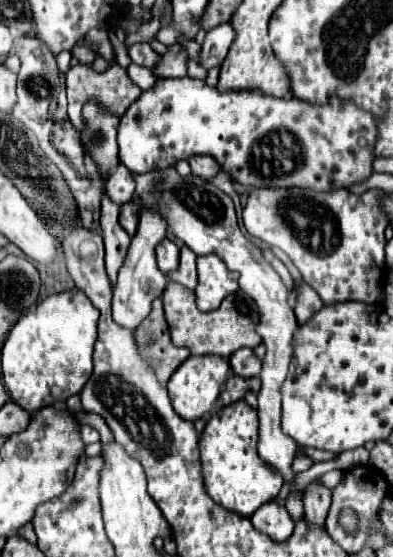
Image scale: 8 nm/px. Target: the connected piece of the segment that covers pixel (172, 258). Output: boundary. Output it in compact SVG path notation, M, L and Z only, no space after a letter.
M162 240L156 246L156 258L158 258L158 268L162 274L170 274L178 268L178 252L180 248L172 240Z

